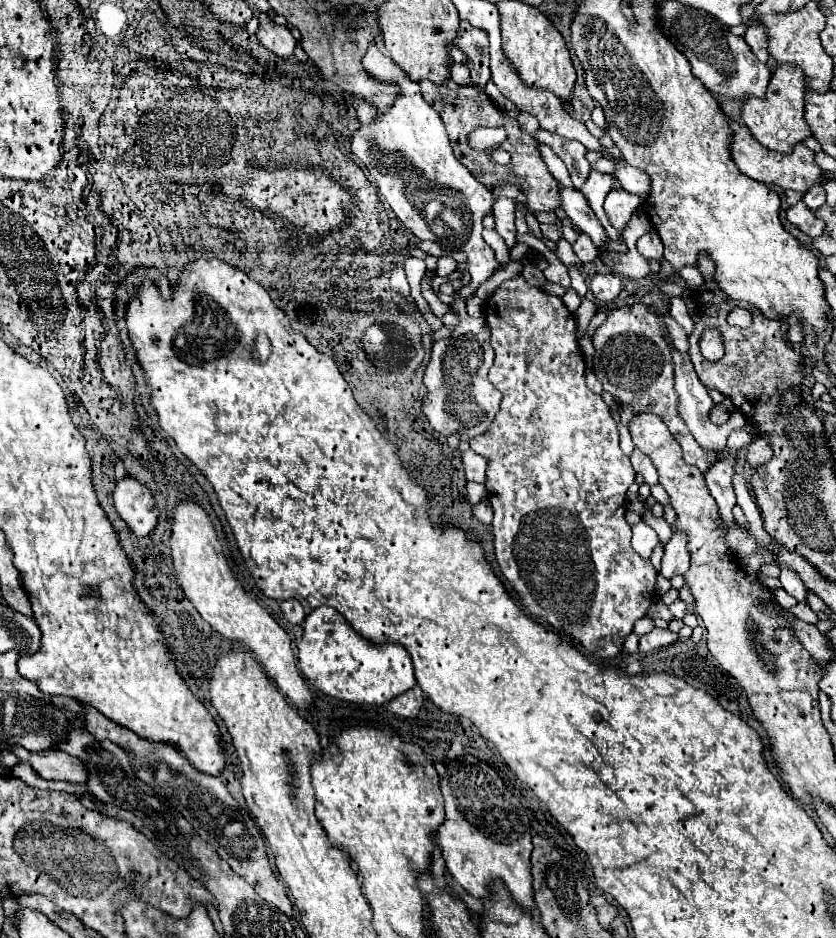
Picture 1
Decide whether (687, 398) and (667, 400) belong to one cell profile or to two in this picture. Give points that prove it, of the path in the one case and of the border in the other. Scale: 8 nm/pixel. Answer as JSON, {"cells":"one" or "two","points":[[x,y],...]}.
{"cells":"two","points":[[671,345],[672,362],[674,362],[675,366],[674,388],[678,395],[678,414],[688,427],[690,434],[696,439],[696,442],[706,450]]}

